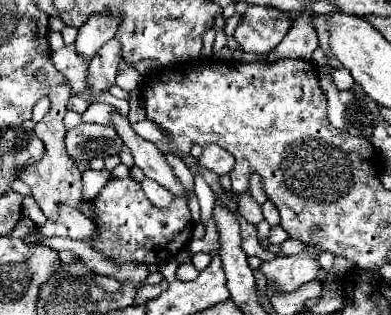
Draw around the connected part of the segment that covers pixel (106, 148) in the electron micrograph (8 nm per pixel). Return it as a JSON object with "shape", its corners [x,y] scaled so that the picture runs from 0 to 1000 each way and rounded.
{"shape":[[[207,390],[171,416],[166,460],[176,473],[176,492],[202,524],[228,517],[238,498],[279,498],[279,492],[304,492],[315,473],[309,435],[284,397],[223,397]]]}

